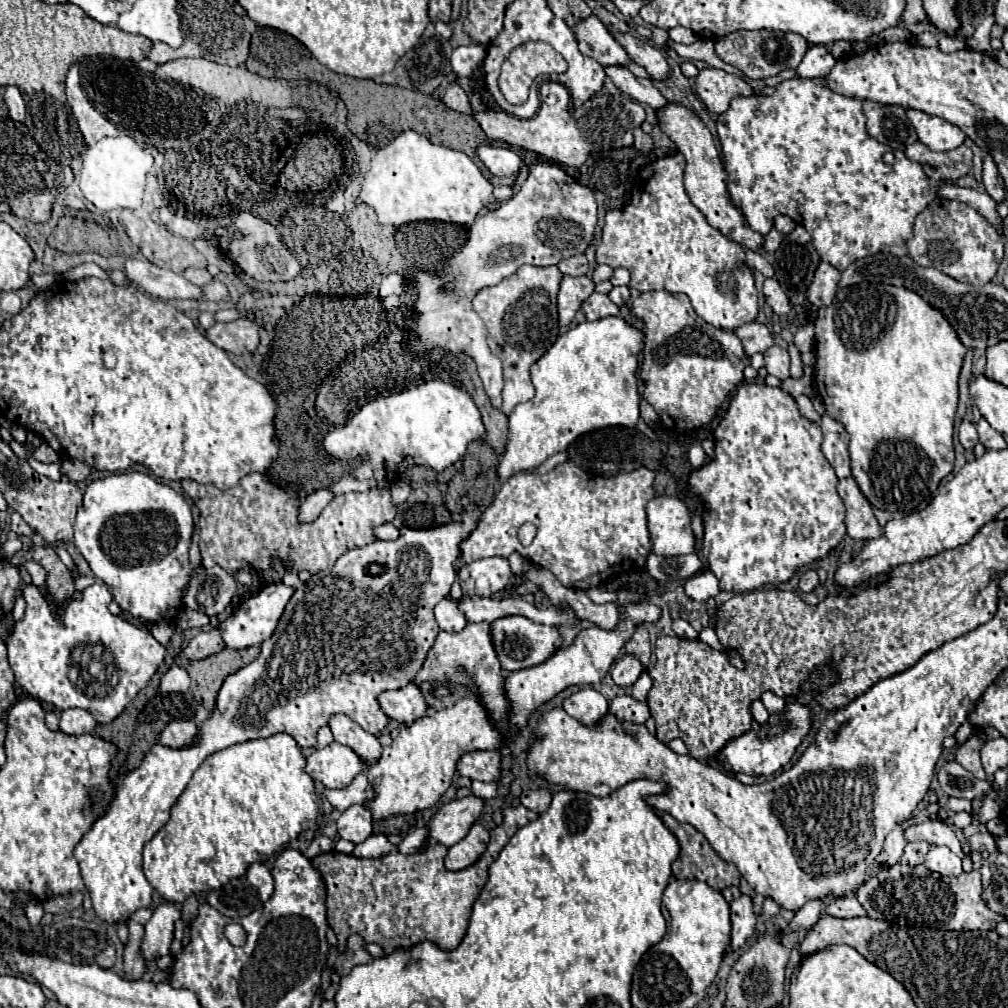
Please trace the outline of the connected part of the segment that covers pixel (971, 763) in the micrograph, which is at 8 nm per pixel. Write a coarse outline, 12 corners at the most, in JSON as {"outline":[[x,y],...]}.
{"outline":[[970,736],[956,752],[962,764],[980,780],[988,780],[980,764],[984,740]]}

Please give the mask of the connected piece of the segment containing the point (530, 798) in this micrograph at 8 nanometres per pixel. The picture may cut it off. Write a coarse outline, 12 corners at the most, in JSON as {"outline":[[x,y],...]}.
{"outline":[[546,788],[526,790],[520,796],[528,810],[536,814],[550,808]]}

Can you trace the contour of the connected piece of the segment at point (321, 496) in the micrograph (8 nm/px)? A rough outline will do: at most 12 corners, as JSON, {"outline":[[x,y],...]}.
{"outline":[[328,488],[310,494],[298,508],[298,522],[310,524],[332,500]]}

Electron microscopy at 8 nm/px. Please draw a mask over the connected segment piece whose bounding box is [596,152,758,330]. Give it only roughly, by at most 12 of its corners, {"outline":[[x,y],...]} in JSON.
{"outline":[[676,152],[606,212],[598,264],[682,292],[724,330],[758,314],[744,248],[686,196]]}

